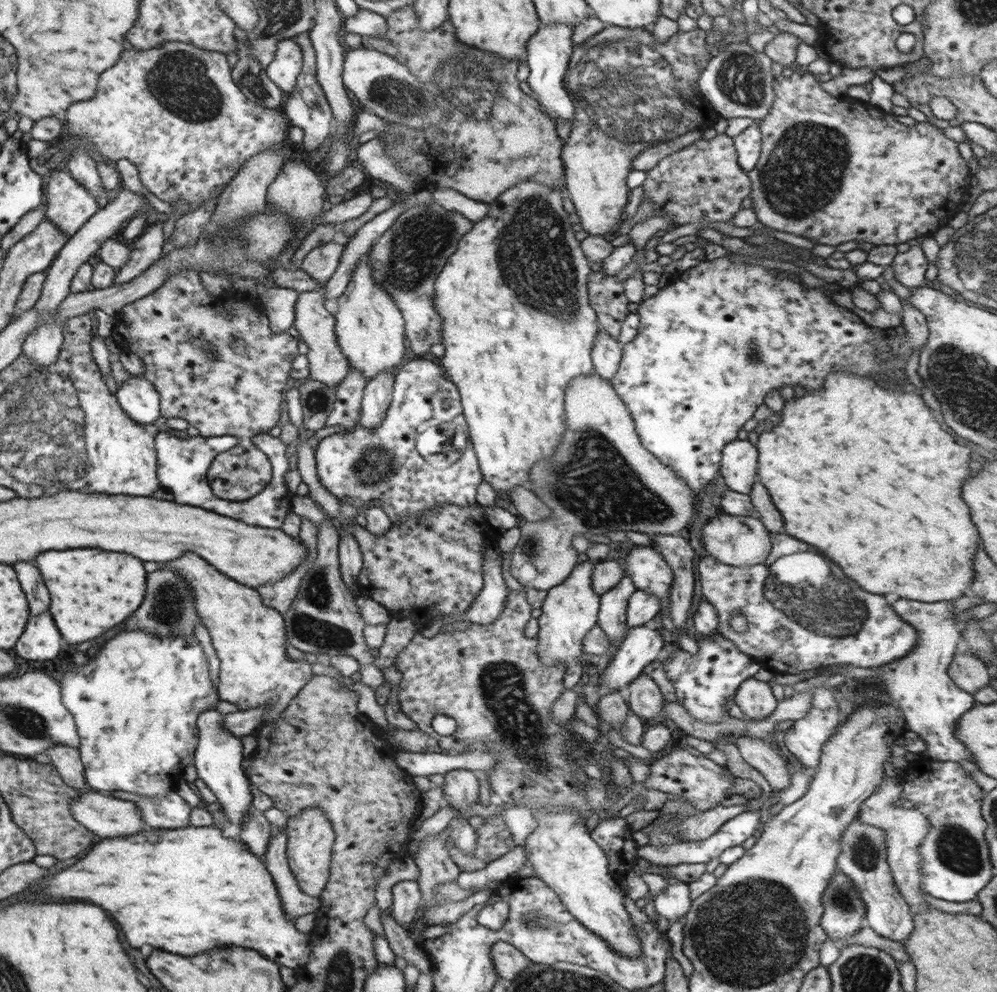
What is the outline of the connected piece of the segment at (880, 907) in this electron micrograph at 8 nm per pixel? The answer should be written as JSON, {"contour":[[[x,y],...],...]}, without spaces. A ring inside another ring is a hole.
{"contour":[[[854,819],[842,837],[842,852],[836,860],[836,871],[846,874],[858,889],[862,903],[866,905],[868,927],[884,938],[904,942],[914,930],[913,916],[900,894],[886,862],[886,831],[883,828]]]}

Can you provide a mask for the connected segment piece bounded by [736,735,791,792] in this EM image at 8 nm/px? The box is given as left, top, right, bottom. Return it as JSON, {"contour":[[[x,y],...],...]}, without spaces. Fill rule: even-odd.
{"contour":[[[740,735],[736,742],[742,758],[764,776],[774,791],[790,786],[791,773],[786,761],[766,741]]]}

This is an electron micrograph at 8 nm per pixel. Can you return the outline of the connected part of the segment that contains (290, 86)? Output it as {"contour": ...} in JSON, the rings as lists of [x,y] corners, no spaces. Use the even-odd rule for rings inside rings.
{"contour":[[[282,39],[277,44],[274,56],[267,66],[267,77],[284,94],[290,94],[296,88],[296,79],[303,67],[302,49],[296,41]]]}

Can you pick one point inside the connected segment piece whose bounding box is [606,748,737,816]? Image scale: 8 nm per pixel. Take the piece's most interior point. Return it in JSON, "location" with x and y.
{"location":[705,784]}

